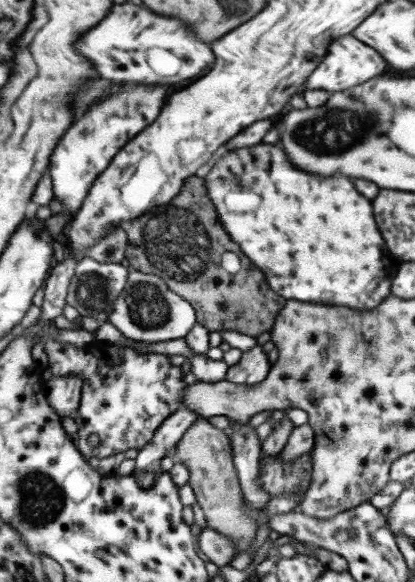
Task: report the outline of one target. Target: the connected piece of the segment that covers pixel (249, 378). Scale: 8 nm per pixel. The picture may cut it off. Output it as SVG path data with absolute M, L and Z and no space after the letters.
M257 345L254 349L242 353L239 362L229 369L226 380L247 386L256 385L268 377L270 369L272 361L269 360L268 353L262 345Z

